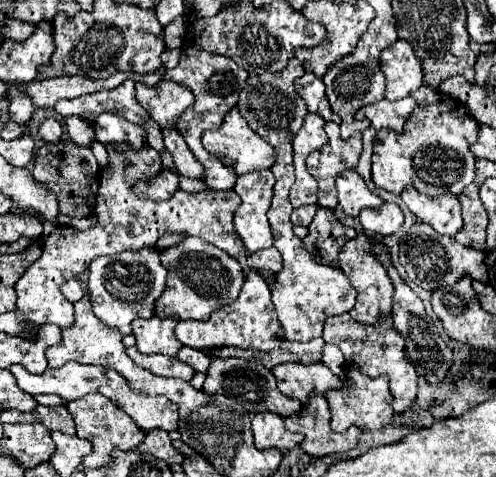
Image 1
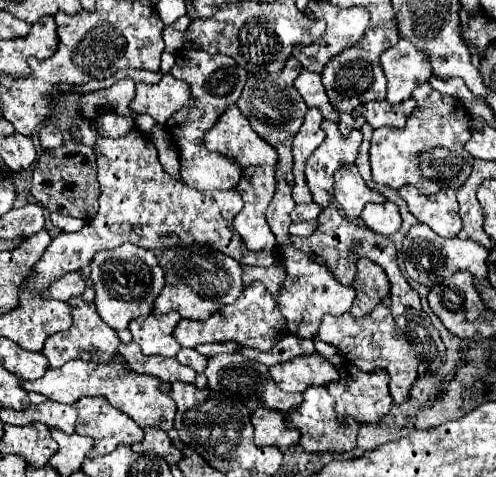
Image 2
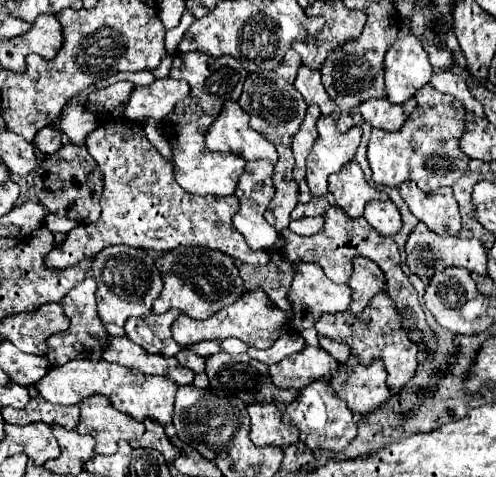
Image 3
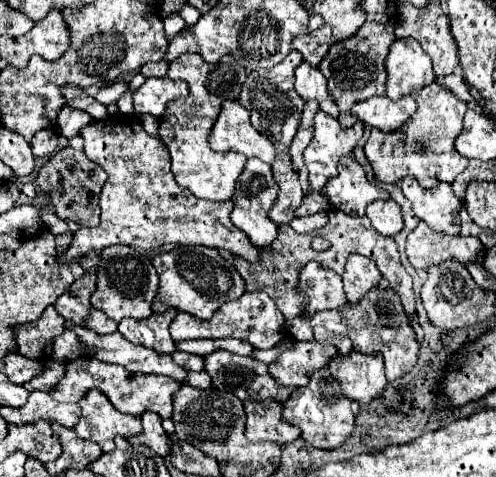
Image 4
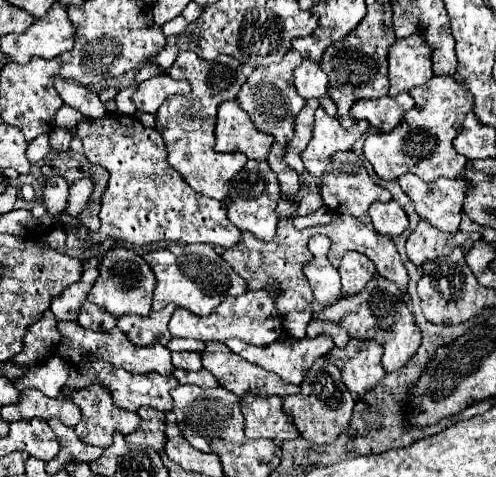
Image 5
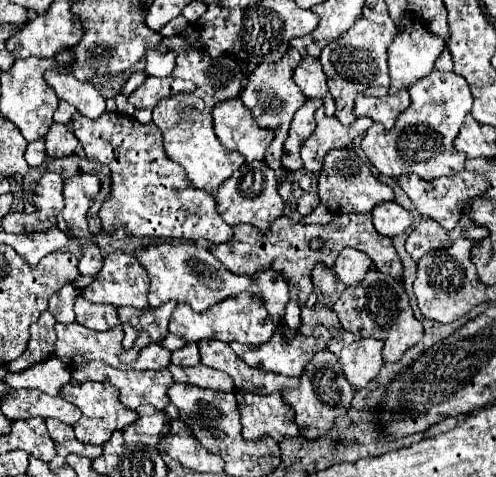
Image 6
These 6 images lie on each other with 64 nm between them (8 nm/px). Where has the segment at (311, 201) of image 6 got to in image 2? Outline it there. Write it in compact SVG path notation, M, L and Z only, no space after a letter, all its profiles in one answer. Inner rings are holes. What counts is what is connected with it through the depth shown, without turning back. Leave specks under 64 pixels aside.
M310 202L310 204L296 204L296 208L290 212L292 222L304 222L304 220L314 220L318 214L324 210L324 206Z

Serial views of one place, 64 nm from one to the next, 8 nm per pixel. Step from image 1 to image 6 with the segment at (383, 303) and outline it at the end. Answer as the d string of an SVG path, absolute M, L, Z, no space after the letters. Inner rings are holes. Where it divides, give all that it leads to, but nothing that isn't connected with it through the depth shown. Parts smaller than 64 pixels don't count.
M344 248L334 264L334 272L346 286L358 284L360 276L366 276L370 268L372 268L372 260L356 248Z

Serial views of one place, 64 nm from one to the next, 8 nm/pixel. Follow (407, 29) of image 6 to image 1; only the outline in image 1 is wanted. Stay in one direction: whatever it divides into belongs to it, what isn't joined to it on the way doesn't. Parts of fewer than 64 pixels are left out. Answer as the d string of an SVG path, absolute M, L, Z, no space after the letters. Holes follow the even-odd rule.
M398 40L380 54L380 68L386 76L386 98L400 100L422 86L422 62L406 40Z

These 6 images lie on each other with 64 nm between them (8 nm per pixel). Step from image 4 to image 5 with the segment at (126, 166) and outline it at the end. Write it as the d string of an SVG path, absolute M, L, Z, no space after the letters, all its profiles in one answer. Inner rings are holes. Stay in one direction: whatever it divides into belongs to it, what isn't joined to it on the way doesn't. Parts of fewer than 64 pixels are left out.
M114 112L98 120L80 120L76 134L84 144L86 158L110 172L110 182L102 196L102 226L88 236L90 242L102 244L106 238L116 238L138 246L150 242L204 242L222 248L240 242L240 230L228 222L224 204L188 188L184 178L170 168L166 144L156 128L142 126L136 116Z

